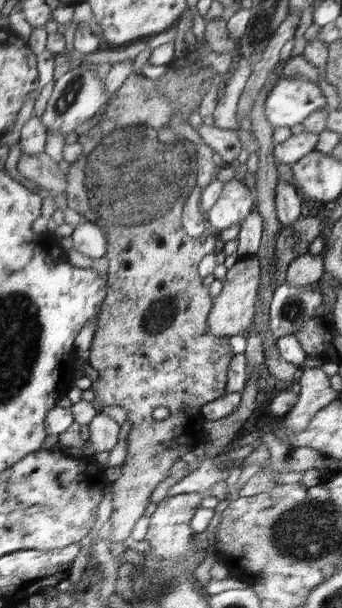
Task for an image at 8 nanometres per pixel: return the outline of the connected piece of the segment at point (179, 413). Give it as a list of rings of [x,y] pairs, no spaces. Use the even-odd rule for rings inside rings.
[[[195,52],[187,54],[180,71],[171,64],[160,79],[132,73],[120,89],[110,95],[102,119],[92,129],[80,134],[78,142],[84,146],[83,152],[70,164],[66,174],[69,207],[81,214],[83,220],[99,225],[107,234],[107,299],[100,310],[88,360],[98,371],[99,379],[93,381],[90,389],[95,393],[96,409],[121,405],[127,411],[127,420],[132,423],[127,436],[127,456],[120,463],[122,475],[112,484],[115,494],[109,518],[112,524],[109,544],[130,538],[157,484],[172,475],[172,464],[204,441],[203,423],[206,419],[201,414],[201,407],[226,395],[226,373],[235,354],[230,348],[229,337],[214,337],[208,333],[206,325],[213,306],[212,287],[204,285],[198,266],[205,255],[216,252],[215,244],[212,240],[198,241],[190,237],[181,222],[183,207],[193,187],[197,186],[196,149],[192,143],[179,139],[168,127],[174,114],[180,114],[186,122],[209,92],[202,84],[213,80],[216,74],[206,68],[210,67],[200,63]],[[192,64],[200,70],[196,73],[190,71]],[[212,353],[218,353],[218,359],[212,360]],[[156,407],[167,407],[169,417],[156,420],[152,416]]]

